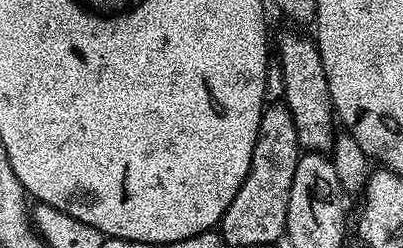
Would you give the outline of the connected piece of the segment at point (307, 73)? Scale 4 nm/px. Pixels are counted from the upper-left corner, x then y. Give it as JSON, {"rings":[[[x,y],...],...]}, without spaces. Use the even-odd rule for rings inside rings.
{"rings":[[[302,30],[283,31],[279,35],[279,51],[277,57],[281,61],[281,73],[285,77],[285,89],[282,102],[286,103],[289,113],[293,113],[293,126],[297,128],[300,148],[307,153],[327,153],[335,146],[337,134],[337,116],[334,107],[331,106],[331,94],[329,93],[329,81],[325,77],[325,65],[321,65],[319,47],[310,34],[302,35]]]}

